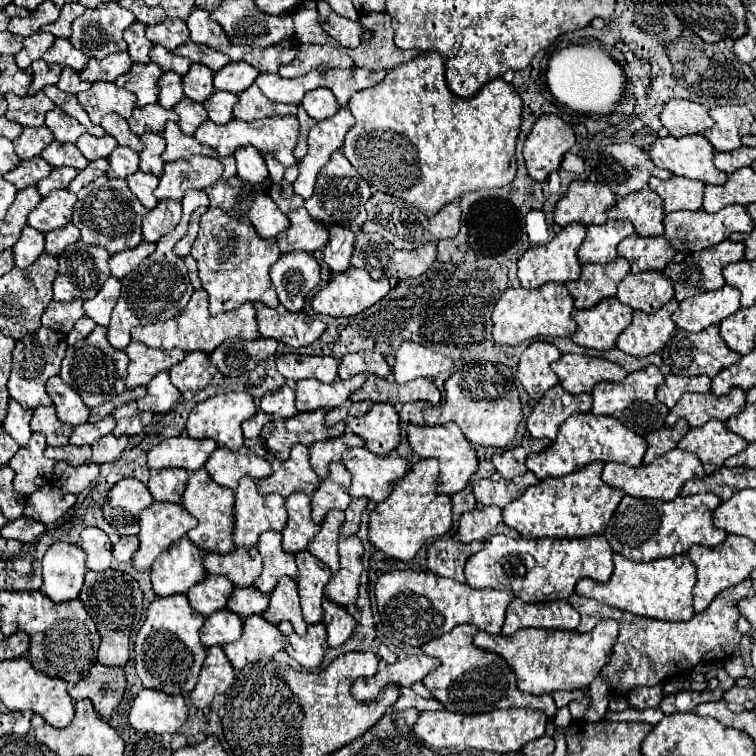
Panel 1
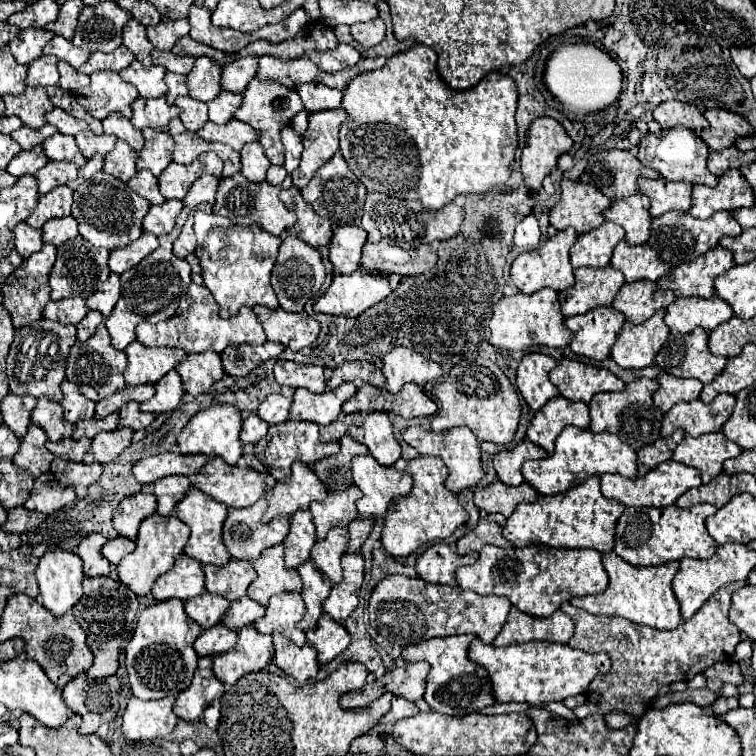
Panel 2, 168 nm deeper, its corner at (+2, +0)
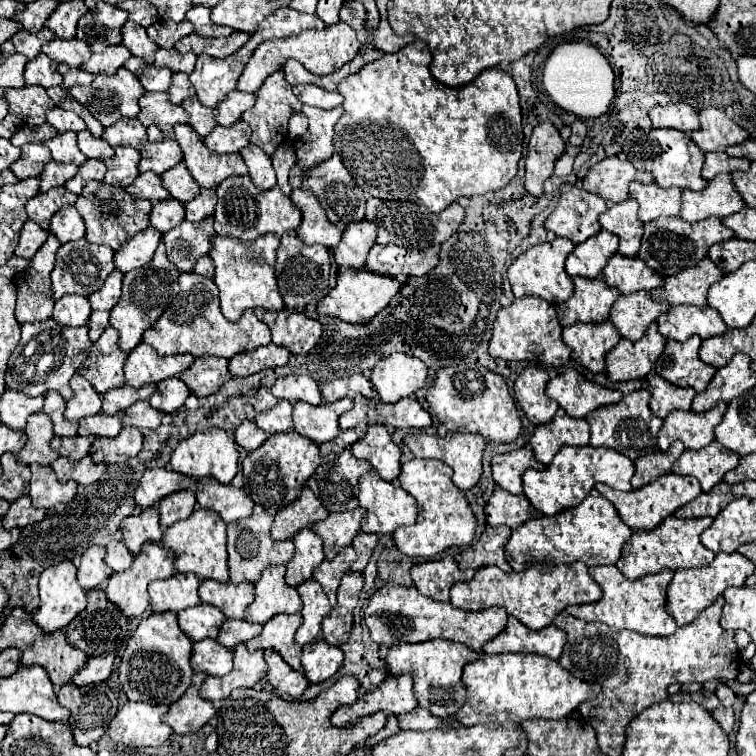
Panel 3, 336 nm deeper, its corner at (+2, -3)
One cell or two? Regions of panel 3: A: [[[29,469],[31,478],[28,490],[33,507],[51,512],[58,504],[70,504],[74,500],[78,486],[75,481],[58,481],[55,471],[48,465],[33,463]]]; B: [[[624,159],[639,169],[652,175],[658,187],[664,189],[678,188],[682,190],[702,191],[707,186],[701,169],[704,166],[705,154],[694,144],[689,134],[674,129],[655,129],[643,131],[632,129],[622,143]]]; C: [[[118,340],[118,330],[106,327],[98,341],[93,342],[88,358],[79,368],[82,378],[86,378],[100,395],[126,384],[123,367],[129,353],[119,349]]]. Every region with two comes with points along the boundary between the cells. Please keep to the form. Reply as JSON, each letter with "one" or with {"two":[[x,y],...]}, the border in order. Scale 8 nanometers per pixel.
{"A":"one","B":"one","C":"one"}

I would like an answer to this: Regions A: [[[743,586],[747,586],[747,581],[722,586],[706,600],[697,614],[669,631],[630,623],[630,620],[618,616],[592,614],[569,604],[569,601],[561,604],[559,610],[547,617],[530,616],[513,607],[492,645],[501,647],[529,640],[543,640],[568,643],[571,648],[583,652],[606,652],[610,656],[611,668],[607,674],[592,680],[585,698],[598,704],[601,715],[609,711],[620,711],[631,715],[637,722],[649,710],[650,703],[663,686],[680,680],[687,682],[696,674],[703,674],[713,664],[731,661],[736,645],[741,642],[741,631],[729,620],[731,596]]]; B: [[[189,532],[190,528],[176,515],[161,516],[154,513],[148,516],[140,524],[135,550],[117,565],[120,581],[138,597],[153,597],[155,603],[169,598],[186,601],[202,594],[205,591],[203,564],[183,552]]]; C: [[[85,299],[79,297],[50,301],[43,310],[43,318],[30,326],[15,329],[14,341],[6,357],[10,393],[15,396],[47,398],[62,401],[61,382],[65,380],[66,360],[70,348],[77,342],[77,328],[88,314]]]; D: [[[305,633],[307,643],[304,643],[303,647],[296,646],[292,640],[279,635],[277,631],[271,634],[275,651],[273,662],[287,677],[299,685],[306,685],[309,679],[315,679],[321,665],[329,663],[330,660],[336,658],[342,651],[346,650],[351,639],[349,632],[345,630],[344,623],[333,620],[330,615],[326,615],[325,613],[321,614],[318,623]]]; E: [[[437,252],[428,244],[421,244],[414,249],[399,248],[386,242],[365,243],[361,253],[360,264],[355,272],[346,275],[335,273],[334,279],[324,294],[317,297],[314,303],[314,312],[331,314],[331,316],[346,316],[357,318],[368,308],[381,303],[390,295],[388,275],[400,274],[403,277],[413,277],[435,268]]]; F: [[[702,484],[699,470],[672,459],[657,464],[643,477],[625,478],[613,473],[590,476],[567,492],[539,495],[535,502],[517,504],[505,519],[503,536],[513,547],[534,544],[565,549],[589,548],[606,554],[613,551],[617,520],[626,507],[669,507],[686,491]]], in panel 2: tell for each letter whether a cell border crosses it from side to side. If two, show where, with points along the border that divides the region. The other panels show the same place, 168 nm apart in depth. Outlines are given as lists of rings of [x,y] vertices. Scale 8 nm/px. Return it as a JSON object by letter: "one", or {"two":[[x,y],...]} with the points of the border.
{"A":{"two":[[559,610],[561,609],[574,625],[574,631],[568,642]]},"B":{"two":[[182,551],[176,557],[172,566],[153,582],[150,595]]},"C":{"two":[[43,318],[59,323],[75,325]]},"D":{"two":[[306,643],[314,649],[320,665]]},"E":{"two":[[361,268],[367,271],[383,273],[386,276]]},"F":{"two":[[600,477],[600,491],[606,497],[617,500],[626,506]]}}

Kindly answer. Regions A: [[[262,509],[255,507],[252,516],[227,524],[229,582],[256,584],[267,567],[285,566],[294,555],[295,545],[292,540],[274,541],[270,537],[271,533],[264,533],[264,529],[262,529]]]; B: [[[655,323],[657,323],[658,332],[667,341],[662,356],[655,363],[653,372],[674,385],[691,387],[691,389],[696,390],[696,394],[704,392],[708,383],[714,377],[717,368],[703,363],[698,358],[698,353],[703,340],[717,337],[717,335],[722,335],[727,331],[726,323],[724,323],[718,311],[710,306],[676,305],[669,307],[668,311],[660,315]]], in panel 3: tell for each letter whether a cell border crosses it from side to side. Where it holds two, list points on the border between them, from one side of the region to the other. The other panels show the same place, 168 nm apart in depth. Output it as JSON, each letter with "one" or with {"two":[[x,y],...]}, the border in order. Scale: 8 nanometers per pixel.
{"A":"one","B":{"two":[[703,339],[697,334],[692,334],[685,341],[667,340]]}}

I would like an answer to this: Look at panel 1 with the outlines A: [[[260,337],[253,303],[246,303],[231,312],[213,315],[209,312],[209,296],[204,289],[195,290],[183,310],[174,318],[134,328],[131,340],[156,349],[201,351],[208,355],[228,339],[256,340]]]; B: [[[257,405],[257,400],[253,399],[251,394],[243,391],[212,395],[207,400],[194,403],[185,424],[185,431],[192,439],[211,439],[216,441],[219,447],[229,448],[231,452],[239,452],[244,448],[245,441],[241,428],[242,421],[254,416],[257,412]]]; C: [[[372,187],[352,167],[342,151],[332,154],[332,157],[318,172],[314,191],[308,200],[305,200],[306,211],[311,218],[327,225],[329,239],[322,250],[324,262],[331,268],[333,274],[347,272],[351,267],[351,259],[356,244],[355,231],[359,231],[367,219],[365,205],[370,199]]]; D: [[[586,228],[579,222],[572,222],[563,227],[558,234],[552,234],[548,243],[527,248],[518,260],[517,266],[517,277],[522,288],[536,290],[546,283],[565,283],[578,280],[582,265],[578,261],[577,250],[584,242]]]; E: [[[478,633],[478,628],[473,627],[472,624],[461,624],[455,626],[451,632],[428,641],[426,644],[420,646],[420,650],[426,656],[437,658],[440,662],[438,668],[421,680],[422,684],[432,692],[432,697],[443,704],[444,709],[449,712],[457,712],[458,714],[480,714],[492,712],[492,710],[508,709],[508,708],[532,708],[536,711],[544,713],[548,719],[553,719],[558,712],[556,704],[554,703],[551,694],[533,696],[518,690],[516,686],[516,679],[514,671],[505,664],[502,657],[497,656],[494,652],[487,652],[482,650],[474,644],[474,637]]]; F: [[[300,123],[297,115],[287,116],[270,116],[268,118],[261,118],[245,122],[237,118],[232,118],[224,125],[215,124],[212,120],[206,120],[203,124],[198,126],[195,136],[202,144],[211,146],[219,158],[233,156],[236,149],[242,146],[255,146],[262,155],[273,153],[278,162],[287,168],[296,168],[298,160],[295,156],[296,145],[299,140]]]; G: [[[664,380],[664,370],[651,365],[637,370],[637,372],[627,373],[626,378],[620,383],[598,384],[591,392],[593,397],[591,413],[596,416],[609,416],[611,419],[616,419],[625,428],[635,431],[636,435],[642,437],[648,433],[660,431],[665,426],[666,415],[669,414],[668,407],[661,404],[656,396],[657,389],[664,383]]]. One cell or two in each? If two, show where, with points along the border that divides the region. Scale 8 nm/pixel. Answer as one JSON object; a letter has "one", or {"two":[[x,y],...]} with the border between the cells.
{"A":"one","B":"one","C":{"two":[[327,225],[332,223],[343,224],[354,231]]},"D":"one","E":"one","F":"one","G":"one"}

